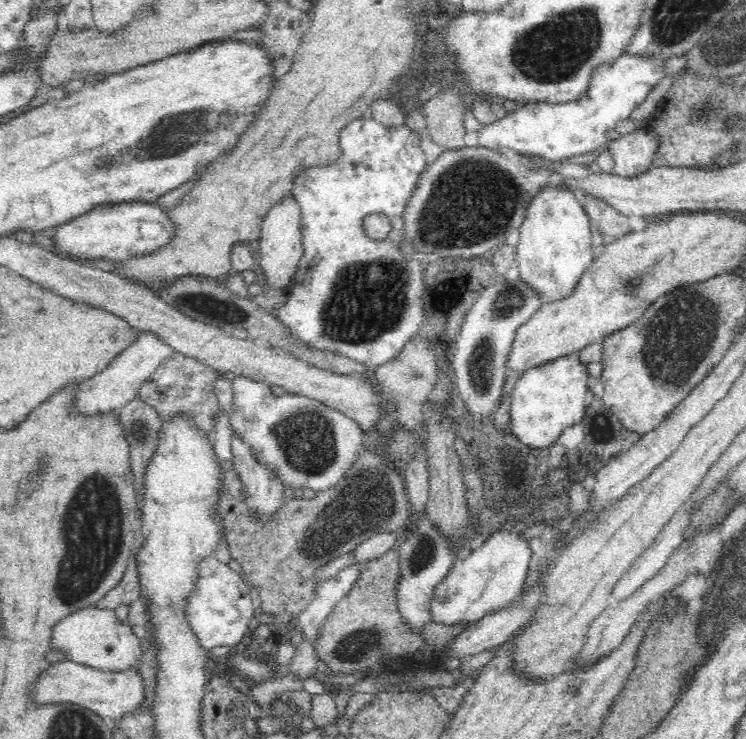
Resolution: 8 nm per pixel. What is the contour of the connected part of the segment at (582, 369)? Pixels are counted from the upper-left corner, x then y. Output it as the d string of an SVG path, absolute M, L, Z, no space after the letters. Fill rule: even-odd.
M578 354L560 356L556 360L548 361L537 367L526 369L516 381L510 396L510 430L517 440L534 448L547 448L556 443L558 437L565 428L578 424L584 418L587 405L584 402L584 394L588 392L586 383L589 373L586 364L582 364Z

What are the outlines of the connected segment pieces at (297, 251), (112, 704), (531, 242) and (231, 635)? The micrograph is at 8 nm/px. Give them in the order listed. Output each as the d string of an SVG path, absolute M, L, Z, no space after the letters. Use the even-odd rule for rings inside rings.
M292 195L270 209L262 221L258 251L261 254L260 265L265 274L265 282L270 289L288 288L293 280L299 260L304 254L301 220L301 207Z
M68 660L52 664L40 676L38 684L32 684L30 688L32 688L30 696L38 704L54 704L54 702L77 704L94 711L100 718L110 723L119 721L125 714L135 711L145 699L144 681L136 667L122 671L100 670Z
M566 185L546 187L533 198L519 227L518 278L538 291L542 304L566 298L596 258L593 248L589 216L574 193Z
M216 557L204 558L198 563L196 588L189 594L186 619L198 642L206 651L215 646L240 646L246 642L250 626L257 615L253 609L250 591L245 578L236 574L229 564L219 562Z

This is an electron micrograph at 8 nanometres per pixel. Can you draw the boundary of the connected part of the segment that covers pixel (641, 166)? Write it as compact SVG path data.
M639 129L618 140L609 142L606 150L613 156L616 176L636 176L652 168L652 160L658 152L657 135Z

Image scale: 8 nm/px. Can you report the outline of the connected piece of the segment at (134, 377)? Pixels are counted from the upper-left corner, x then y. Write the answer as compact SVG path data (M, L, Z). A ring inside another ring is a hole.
M139 331L136 340L130 345L126 351L110 362L106 370L82 384L82 388L76 394L76 402L74 402L76 414L94 416L94 414L113 411L119 414L130 400L136 398L142 383L152 374L153 370L156 370L164 360L175 353L169 344L155 334L146 331Z

